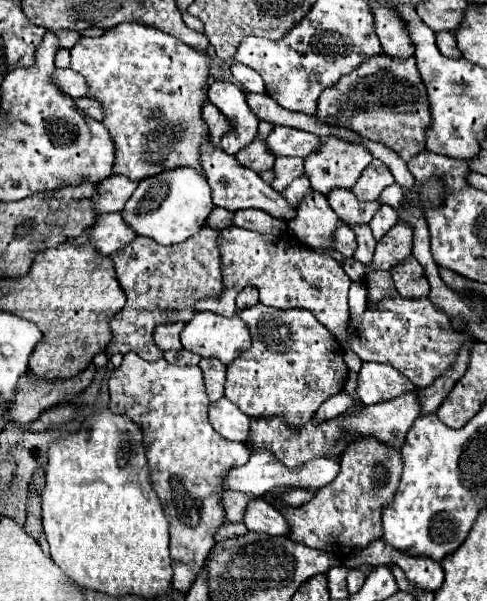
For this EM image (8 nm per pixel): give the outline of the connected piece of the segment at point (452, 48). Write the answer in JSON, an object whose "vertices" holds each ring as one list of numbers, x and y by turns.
{"vertices":[[440,31,436,33,436,45,440,49,442,55,450,57,450,59,460,59,462,53,456,47,456,33,454,31]]}

